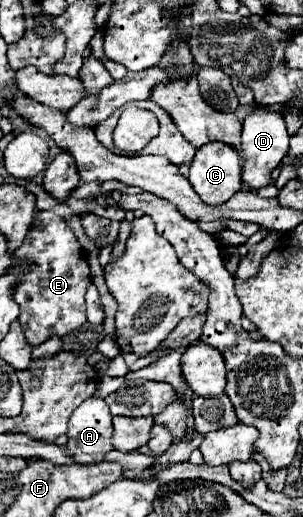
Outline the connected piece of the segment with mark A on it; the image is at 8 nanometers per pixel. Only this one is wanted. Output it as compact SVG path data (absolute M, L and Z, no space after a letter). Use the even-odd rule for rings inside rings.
M87 398L69 420L69 454L75 456L79 464L97 464L103 460L103 454L113 450L111 446L111 412L103 398Z

